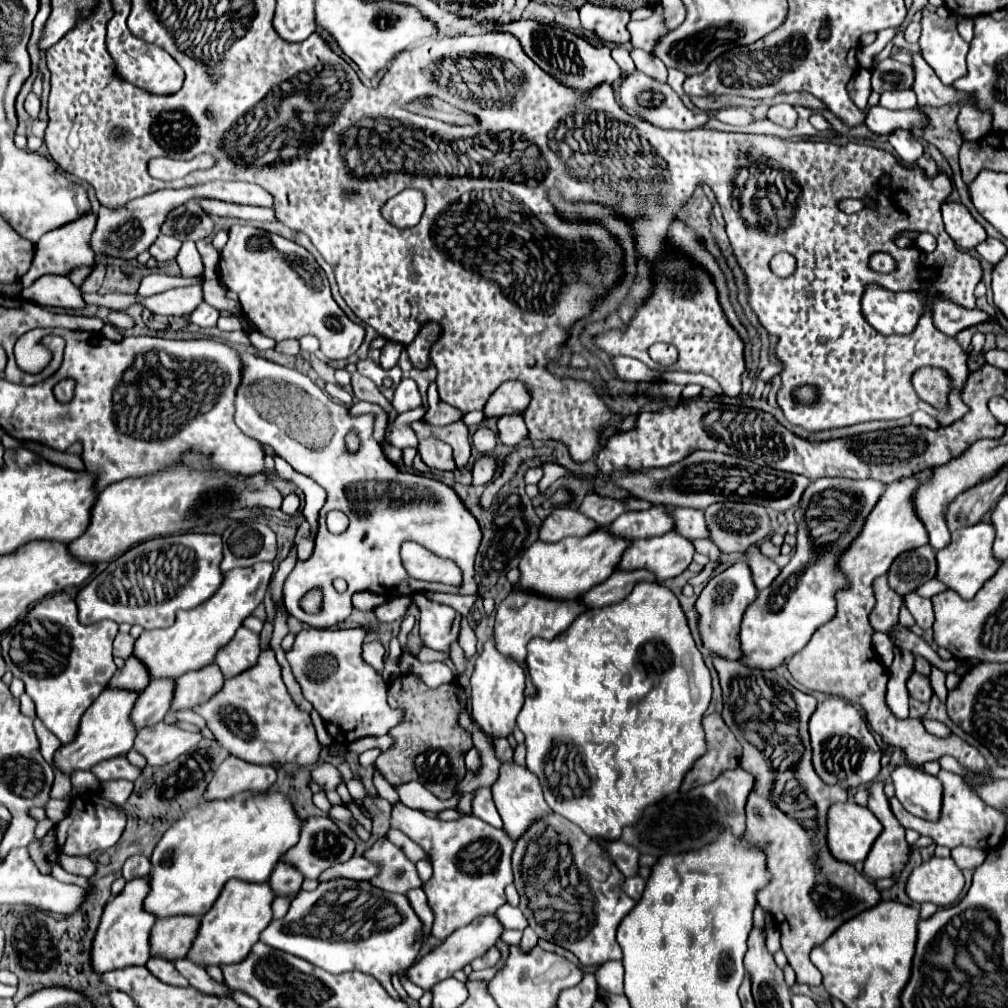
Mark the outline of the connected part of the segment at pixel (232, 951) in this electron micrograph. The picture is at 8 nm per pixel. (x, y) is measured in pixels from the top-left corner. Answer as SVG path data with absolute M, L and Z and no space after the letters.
M236 878L226 882L222 894L218 896L218 902L214 902L214 906L204 914L198 938L194 940L188 958L198 962L200 966L242 962L242 958L246 958L250 948L258 942L260 932L270 924L274 898L276 898L274 890L270 888L268 882L254 884Z

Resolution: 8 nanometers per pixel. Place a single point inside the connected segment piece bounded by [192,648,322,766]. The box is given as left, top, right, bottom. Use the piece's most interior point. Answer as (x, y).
(253, 717)

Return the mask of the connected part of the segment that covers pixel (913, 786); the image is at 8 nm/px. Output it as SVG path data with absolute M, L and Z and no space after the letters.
M898 766L892 772L896 798L910 814L924 820L938 820L942 808L942 784L936 776L916 766Z

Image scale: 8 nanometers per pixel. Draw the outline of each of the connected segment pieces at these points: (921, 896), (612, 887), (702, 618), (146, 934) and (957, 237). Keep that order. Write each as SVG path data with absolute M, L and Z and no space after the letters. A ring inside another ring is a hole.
M932 858L916 866L906 882L906 894L912 902L932 902L950 906L958 900L964 888L964 876L952 858Z
M552 812L538 818L514 840L512 868L514 884L520 894L518 908L524 912L538 938L570 950L582 966L622 960L616 928L636 902L622 892L624 876L602 844L586 838L578 826ZM538 904L544 904L544 908L538 908Z
M736 562L730 568L726 568L722 574L714 576L706 588L700 592L700 598L694 604L694 610L698 614L698 632L702 638L704 648L710 654L728 658L728 660L740 660L742 648L740 648L740 622L746 612L746 608L756 600L758 590L752 582L752 572L746 562Z
M146 878L130 880L124 890L114 896L102 914L102 922L98 926L98 934L94 936L94 970L110 972L114 968L124 968L130 964L146 964L150 958L150 930L156 922L156 916L144 910L144 898L150 892L150 884Z
M944 202L942 218L948 236L962 250L972 250L986 240L986 230L972 218L962 202Z

